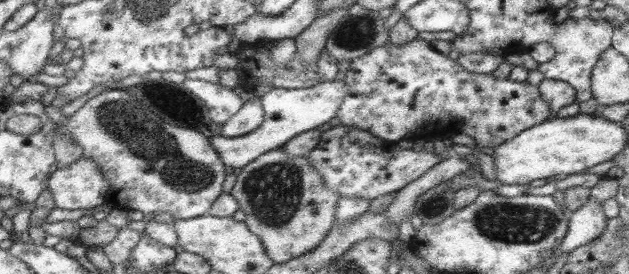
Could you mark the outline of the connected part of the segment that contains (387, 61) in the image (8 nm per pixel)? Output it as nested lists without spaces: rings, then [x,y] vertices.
[[[420,38],[402,46],[386,43],[349,62],[343,80],[347,93],[336,116],[342,125],[366,131],[378,140],[383,139],[389,143],[403,139],[425,141],[433,136],[450,138],[450,135],[461,132],[469,135],[476,147],[489,151],[524,129],[542,123],[550,115],[551,109],[540,99],[537,86],[526,81],[497,79],[492,74],[470,73],[462,69],[453,55],[438,53]]]

